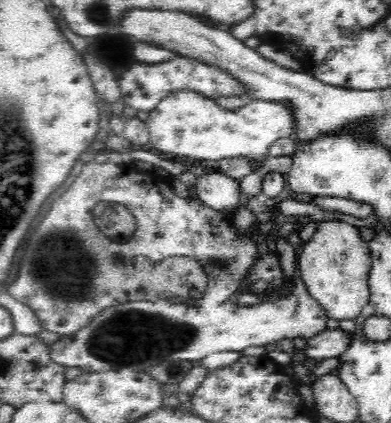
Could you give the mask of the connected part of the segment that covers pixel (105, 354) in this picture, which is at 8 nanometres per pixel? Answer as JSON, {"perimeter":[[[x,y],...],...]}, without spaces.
{"perimeter":[[[296,275],[292,295],[259,305],[183,304],[162,300],[116,303],[101,311],[81,330],[60,336],[49,347],[49,354],[54,363],[84,371],[116,371],[122,367],[148,371],[166,361],[198,364],[209,353],[242,352],[247,347],[265,346],[283,339],[292,341],[295,337],[307,340],[326,330],[328,319],[324,308],[309,295],[302,279]]]}

